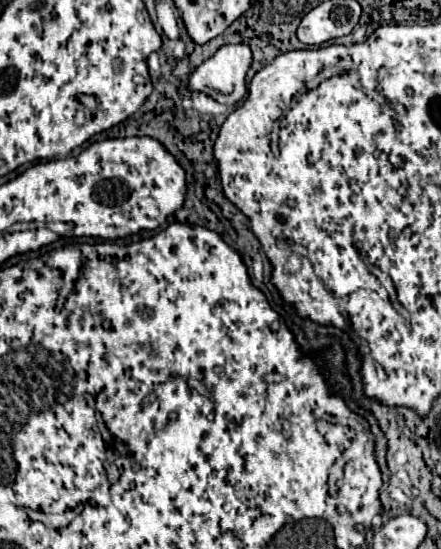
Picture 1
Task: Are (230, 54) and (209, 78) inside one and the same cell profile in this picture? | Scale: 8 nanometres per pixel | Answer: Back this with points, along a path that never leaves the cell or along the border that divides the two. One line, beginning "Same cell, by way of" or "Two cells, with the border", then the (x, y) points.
Same cell, by way of (219, 66)

